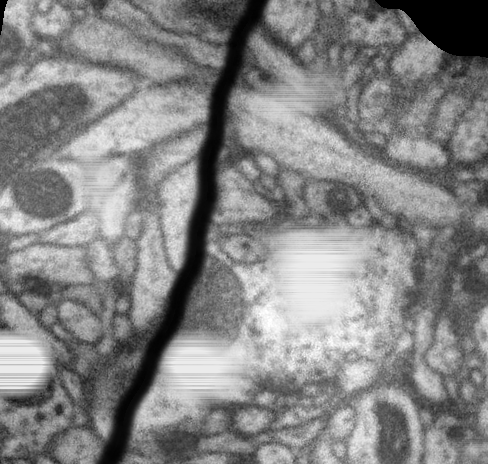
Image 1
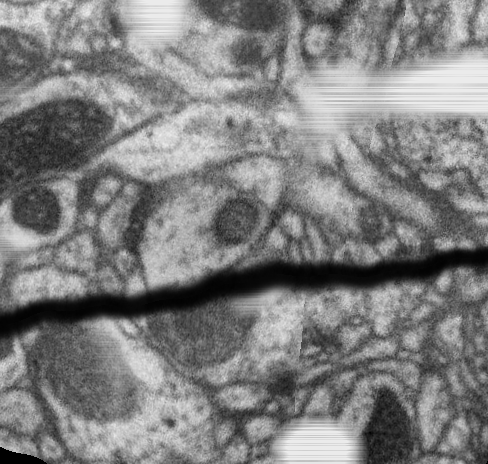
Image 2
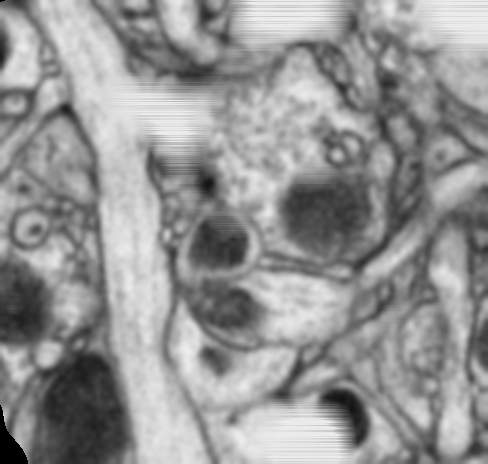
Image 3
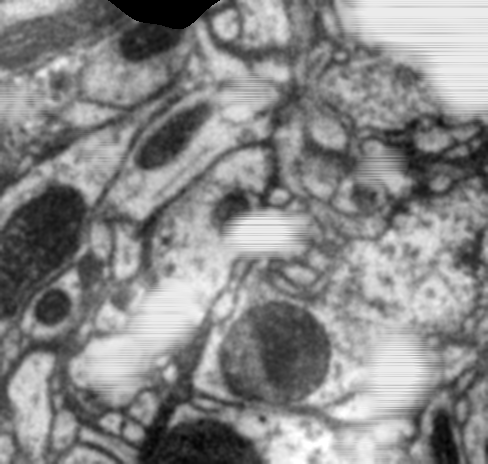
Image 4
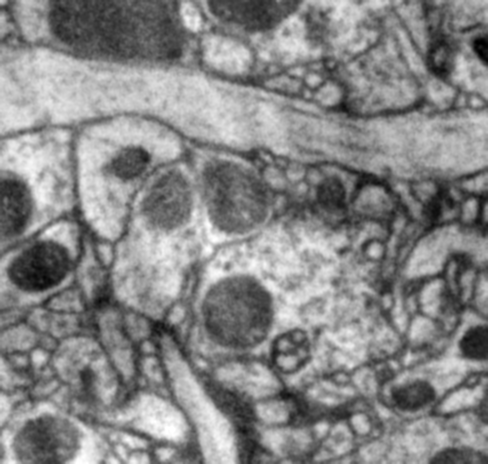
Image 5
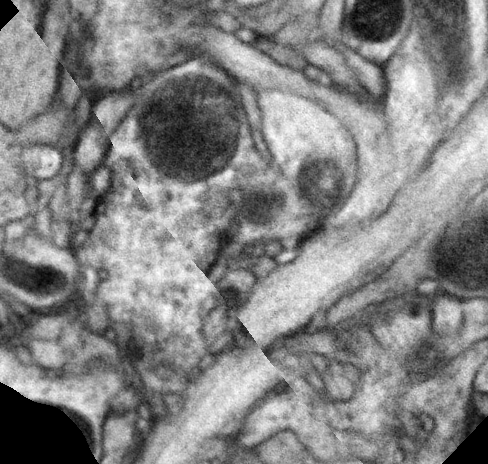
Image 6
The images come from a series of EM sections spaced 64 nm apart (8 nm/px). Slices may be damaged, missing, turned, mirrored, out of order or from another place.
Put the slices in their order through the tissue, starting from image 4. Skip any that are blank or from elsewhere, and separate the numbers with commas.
4, 2, 1, 6, 3, 5

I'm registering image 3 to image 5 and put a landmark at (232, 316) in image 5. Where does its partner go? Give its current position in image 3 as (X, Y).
(327, 216)

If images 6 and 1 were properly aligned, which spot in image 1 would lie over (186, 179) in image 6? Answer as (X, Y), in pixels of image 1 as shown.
(235, 284)

